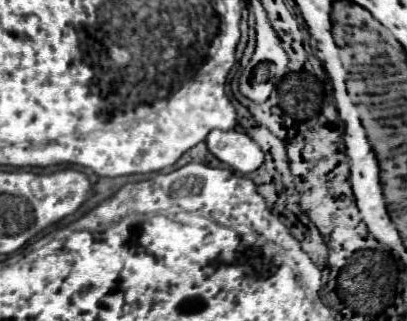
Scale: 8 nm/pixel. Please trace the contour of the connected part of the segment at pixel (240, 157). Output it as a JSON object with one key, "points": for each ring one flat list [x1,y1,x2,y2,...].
{"points":[[213,130,207,136,209,150,235,172,251,174,263,164,263,150,255,140,243,132,235,130]]}

